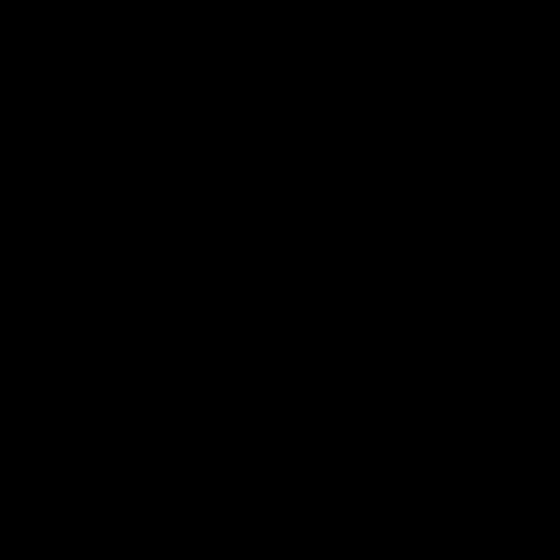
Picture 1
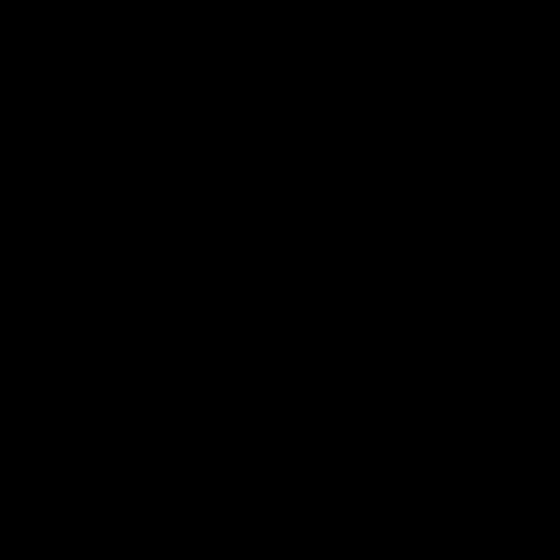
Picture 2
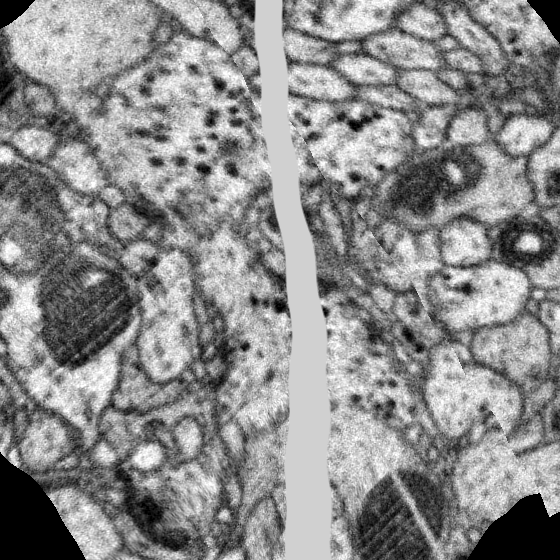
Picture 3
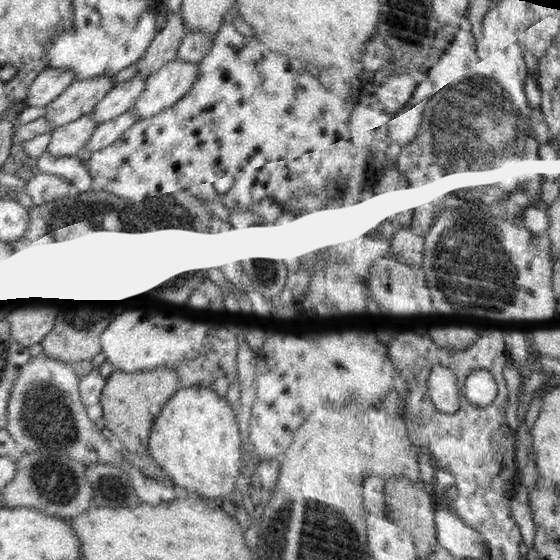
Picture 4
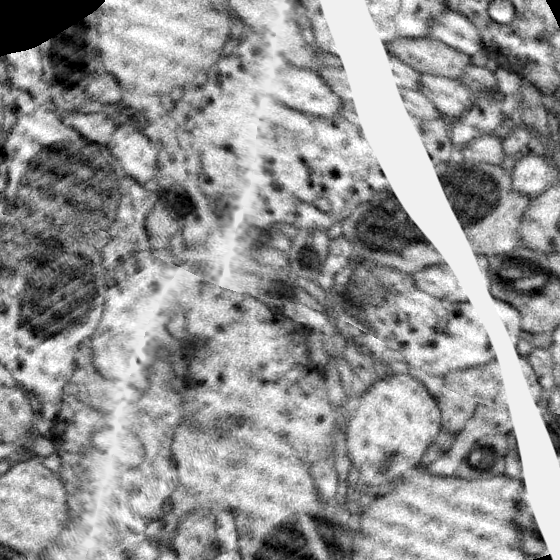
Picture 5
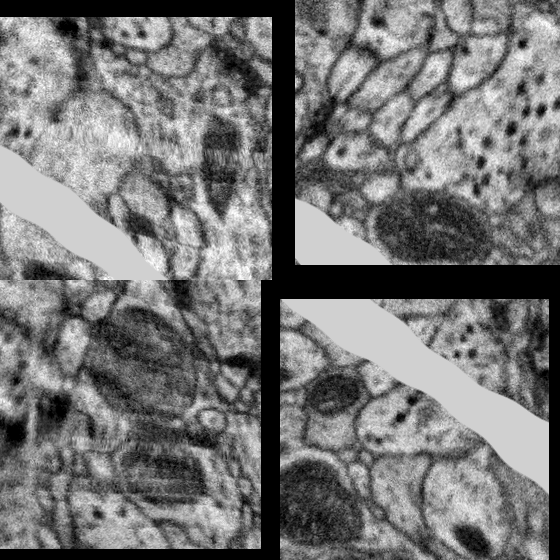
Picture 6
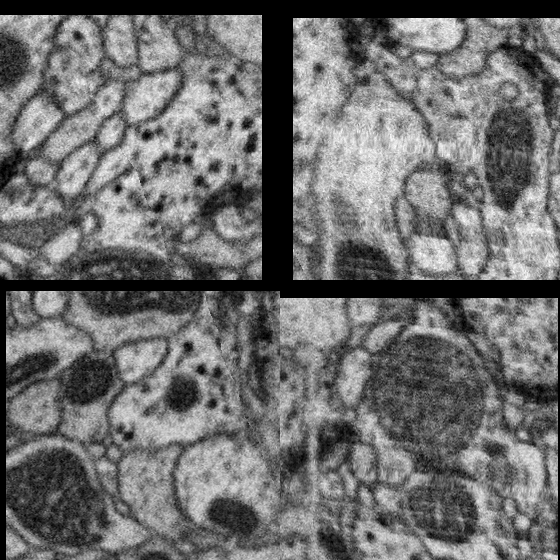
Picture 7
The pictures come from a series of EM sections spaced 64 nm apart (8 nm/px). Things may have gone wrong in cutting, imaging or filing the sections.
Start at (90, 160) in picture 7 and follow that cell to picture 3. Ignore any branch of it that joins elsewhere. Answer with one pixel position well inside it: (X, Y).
(424, 86)

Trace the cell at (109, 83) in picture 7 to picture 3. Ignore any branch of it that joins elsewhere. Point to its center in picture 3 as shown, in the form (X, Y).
(363, 70)

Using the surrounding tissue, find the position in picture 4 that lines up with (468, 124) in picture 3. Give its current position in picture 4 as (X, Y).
(43, 187)

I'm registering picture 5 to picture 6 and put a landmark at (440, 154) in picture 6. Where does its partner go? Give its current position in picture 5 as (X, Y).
(362, 157)

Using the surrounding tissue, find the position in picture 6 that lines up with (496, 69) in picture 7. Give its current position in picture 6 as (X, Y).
(206, 72)

